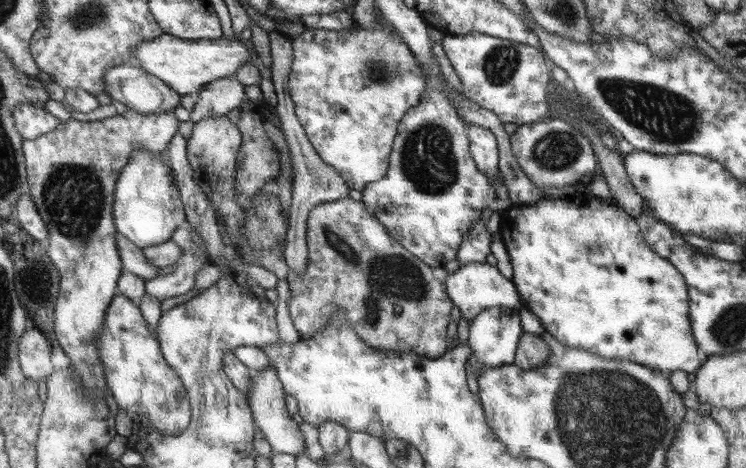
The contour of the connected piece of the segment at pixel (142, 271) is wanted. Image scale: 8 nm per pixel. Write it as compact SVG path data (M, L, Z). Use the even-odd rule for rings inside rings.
M119 232L116 234L116 239L117 247L121 249L121 257L128 271L142 277L145 281L159 277L158 267L149 261L144 255L143 249Z

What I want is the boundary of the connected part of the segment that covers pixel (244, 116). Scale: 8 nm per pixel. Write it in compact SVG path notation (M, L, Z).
M241 105L227 114L230 120L238 126L244 136L244 142L237 156L236 193L237 198L250 198L258 194L265 186L271 185L278 177L280 162L278 154L272 148L272 142L268 140L264 128L262 128L262 116L252 112L250 108Z

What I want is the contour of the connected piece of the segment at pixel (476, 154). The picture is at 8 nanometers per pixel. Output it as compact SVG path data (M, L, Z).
M470 124L470 132L469 138L472 142L470 144L470 152L473 155L473 159L477 163L477 167L481 169L483 173L486 173L486 176L489 176L489 179L492 182L494 188L497 188L499 185L499 176L502 175L500 173L499 160L500 160L500 145L497 142L496 134L490 132L489 129L482 128L480 126L474 126L474 124Z

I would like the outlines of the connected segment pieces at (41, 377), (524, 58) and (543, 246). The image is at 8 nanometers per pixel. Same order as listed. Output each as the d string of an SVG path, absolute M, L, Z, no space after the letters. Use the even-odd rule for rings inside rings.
M31 328L20 339L20 363L25 376L43 385L52 372L52 344L40 332Z
M482 32L445 35L440 43L462 84L464 97L496 113L503 122L523 125L548 120L546 88L550 74L538 48Z
M590 193L582 196L542 200L540 204L536 202L536 206L526 206L526 208L511 206L501 212L499 233L510 257L513 267L511 279L517 285L517 292L522 300L521 306L535 314L545 326L545 332L549 332L558 343L567 348L592 352L596 356L634 361L636 364L657 368L669 374L676 370L696 373L701 368L698 344L693 336L692 318L689 316L689 285L686 284L681 271L665 257L660 256L645 241L636 219L626 213L624 209L604 202Z

